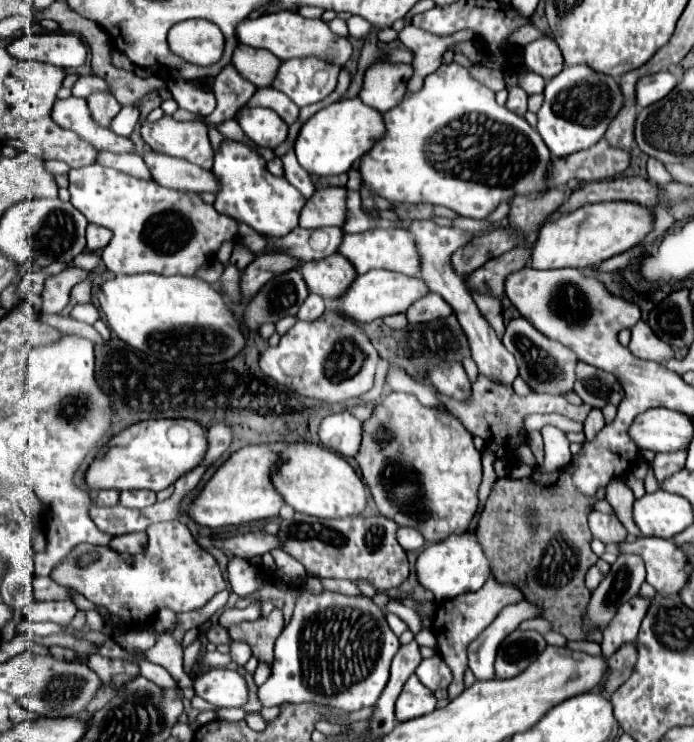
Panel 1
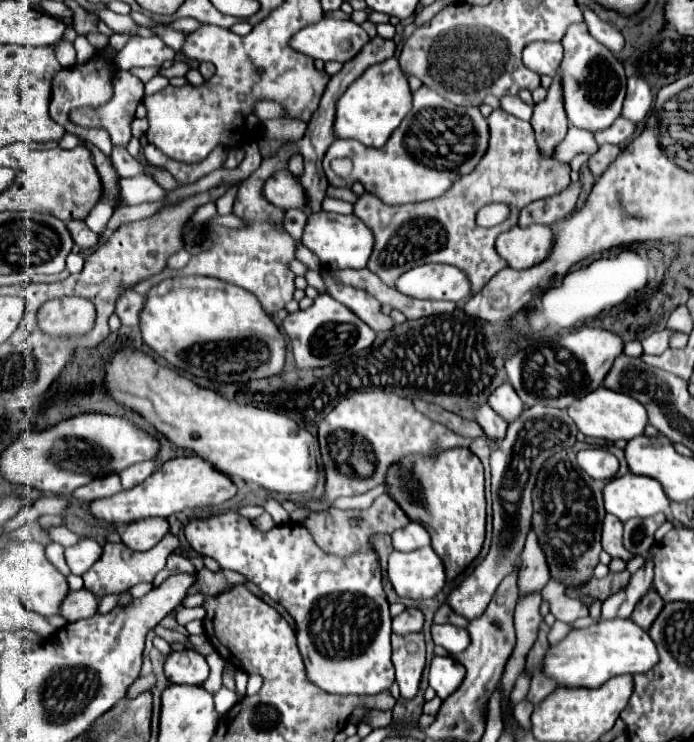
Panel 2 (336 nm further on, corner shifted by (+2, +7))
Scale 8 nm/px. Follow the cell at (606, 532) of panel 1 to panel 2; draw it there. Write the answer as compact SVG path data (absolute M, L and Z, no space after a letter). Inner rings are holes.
M606 515L602 525L602 547L610 557L618 557L622 561L630 561L632 553L622 545L622 521L614 515Z

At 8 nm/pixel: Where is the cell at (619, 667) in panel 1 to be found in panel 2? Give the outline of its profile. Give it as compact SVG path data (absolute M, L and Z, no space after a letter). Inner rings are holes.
M650 589L650 591L644 595L644 599L638 601L638 605L636 605L634 613L632 613L632 621L638 623L644 631L648 631L650 625L654 623L654 619L660 615L662 607L664 607L662 597L656 593L656 589Z

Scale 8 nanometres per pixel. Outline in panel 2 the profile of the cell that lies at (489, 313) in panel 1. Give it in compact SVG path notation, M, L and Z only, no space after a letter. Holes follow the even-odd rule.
M498 109L490 113L488 129L488 151L476 169L470 175L456 179L456 183L438 199L414 205L386 205L378 197L364 193L354 203L354 215L368 223L374 233L374 251L366 267L388 287L396 287L396 279L416 265L450 263L468 273L472 293L480 291L500 269L508 267L508 263L494 249L496 237L518 223L518 213L522 207L536 199L558 195L570 185L570 165L540 153L528 121ZM490 203L508 205L510 215L500 227L482 229L476 225L476 213L480 207Z

